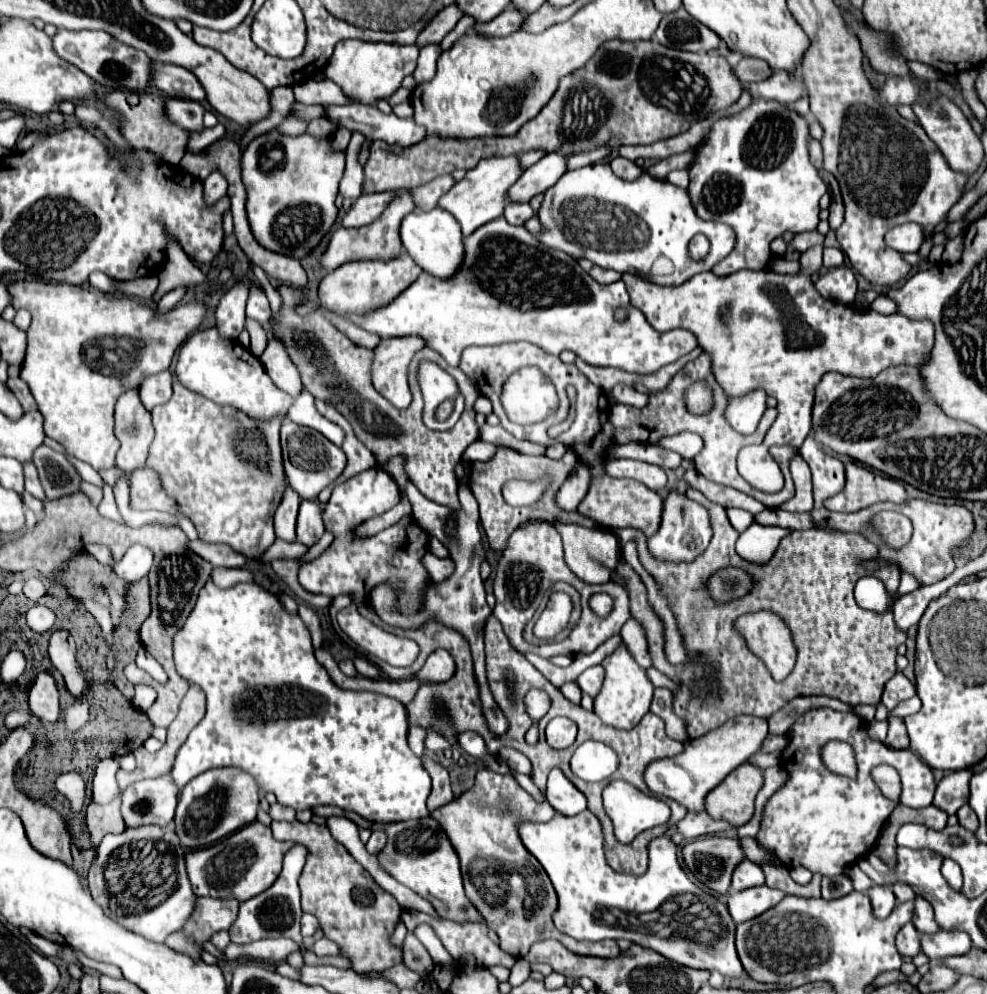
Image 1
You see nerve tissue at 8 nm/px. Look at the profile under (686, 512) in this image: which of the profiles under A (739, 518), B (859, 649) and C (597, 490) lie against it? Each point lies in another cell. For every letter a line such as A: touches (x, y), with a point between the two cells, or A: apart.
A: apart
B: touches (681, 560)
C: touches (659, 519)

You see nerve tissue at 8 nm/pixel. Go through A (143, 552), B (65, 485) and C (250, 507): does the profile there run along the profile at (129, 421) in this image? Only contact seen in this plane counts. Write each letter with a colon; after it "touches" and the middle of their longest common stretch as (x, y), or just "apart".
A: apart
B: apart
C: touches (152, 439)

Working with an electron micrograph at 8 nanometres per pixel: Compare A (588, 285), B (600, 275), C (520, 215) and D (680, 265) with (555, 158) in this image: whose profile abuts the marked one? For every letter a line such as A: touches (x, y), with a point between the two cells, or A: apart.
A: apart
B: apart
C: touches (519, 201)
D: touches (558, 179)

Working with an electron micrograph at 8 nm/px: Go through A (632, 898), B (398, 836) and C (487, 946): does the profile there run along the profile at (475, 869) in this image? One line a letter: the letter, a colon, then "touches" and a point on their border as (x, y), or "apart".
A: touches (550, 881)
B: touches (459, 866)
C: touches (507, 952)

